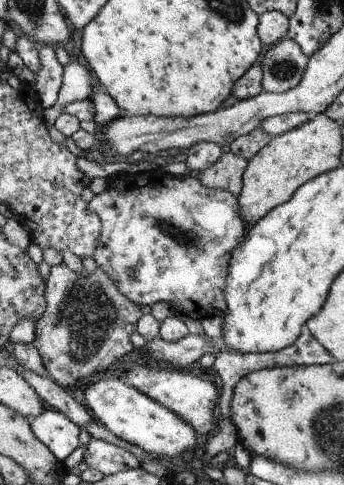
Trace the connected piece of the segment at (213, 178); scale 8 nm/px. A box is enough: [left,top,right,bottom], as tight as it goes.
[198,150,247,197]

